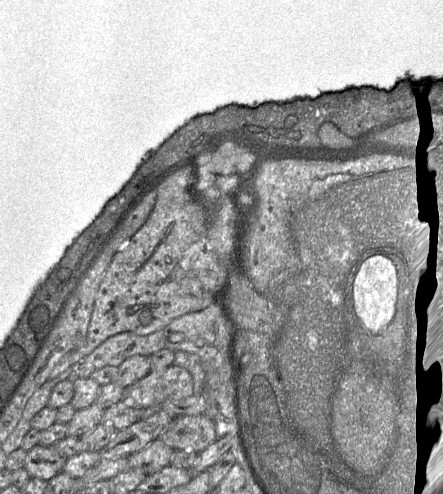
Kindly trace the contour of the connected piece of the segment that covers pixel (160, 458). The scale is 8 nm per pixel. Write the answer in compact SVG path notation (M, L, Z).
M160 438L128 457L128 468L143 469L146 474L157 472L170 464L174 449Z

